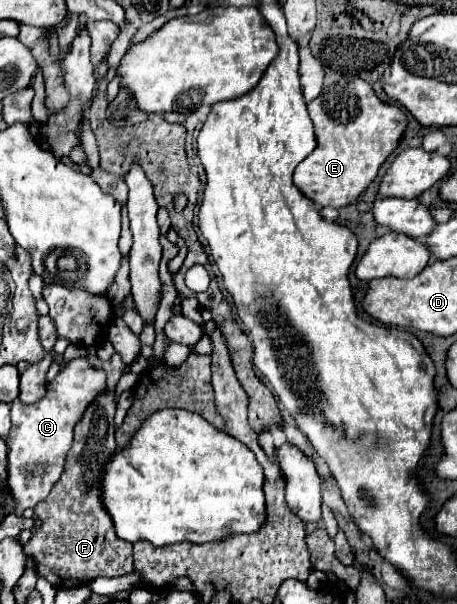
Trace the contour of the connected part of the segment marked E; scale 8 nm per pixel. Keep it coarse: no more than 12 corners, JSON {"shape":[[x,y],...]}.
{"shape":[[361,78],[307,108],[317,148],[293,182],[319,208],[355,202],[407,130]]}

